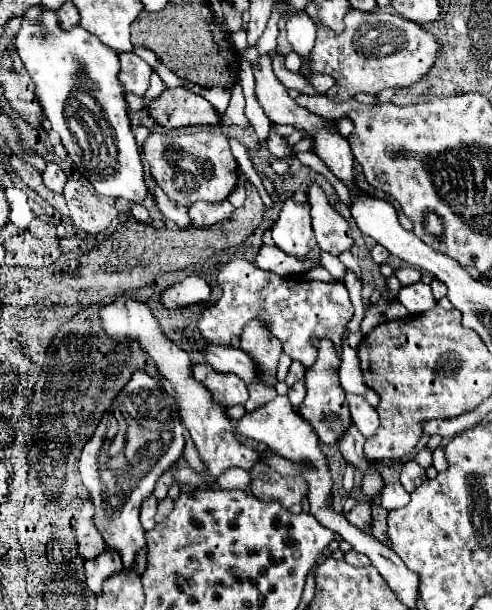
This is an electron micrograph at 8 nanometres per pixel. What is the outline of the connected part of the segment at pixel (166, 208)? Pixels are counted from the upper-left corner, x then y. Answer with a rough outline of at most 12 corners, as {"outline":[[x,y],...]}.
{"outline":[[155,183],[155,205],[167,221],[191,227],[187,207],[175,203]]}

